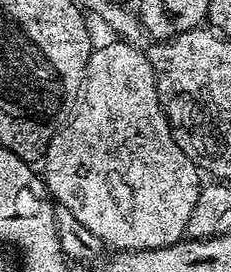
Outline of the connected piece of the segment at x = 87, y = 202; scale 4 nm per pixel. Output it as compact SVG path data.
M129 42L113 43L117 44L105 44L102 48L101 45L94 47L93 52L89 55L89 65L85 71L85 86L81 90L77 107L73 115L70 116L69 123L55 134L55 138L50 142L45 155L43 184L44 187L49 189L49 195L53 197L54 201L57 204L67 206L67 210L71 210L71 214L75 214L75 218L79 218L79 222L83 226L87 226L87 230L91 230L91 234L95 234L95 238L99 238L102 245L109 247L110 244L110 249L126 252L166 248L172 244L178 244L185 236L187 218L191 218L191 210L195 206L195 201L199 199L203 187L202 173L197 165L191 162L191 158L187 158L187 154L183 154L183 150L179 150L179 146L175 142L173 131L165 117L165 111L161 109L159 94L155 86L155 74L151 70L151 62L145 56L144 51L140 47L137 49L137 46Z

